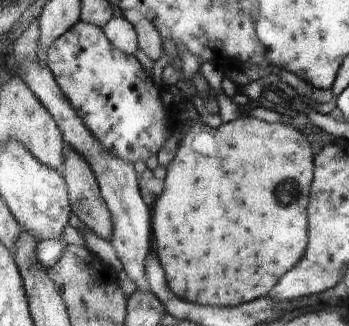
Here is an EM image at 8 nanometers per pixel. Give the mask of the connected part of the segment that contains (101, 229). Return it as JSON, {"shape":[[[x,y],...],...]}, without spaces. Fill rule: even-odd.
{"shape":[[[66,148],[61,171],[70,192],[71,212],[87,230],[110,241],[113,233],[111,214],[90,165],[82,155]]]}

